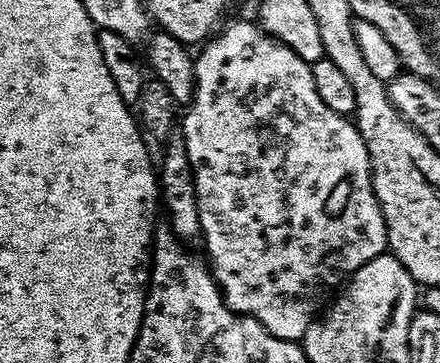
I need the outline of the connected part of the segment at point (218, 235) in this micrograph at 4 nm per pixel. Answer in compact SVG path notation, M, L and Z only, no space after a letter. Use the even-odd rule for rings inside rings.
M255 21L236 22L218 34L203 47L205 50L201 54L195 55L196 96L187 107L188 115L185 118L183 115L182 118L184 143L196 181L202 243L208 249L206 258L225 304L236 314L245 314L258 320L274 336L295 342L303 339L308 325L316 321L329 299L347 283L355 270L388 250L384 217L376 193L372 190L372 165L368 159L366 144L355 125L345 115L322 104L322 96L318 96L318 88L314 88L314 76L309 63L300 59L289 46L271 38Z

